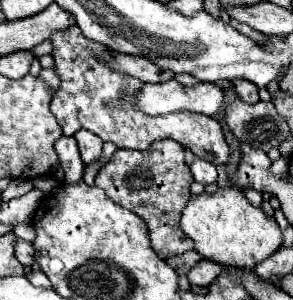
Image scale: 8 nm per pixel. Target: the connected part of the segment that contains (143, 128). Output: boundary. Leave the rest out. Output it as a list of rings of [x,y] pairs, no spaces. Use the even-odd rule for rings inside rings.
[[[78,26],[56,30],[48,40],[54,46],[54,72],[60,76],[60,88],[52,96],[50,110],[62,126],[64,136],[74,136],[78,130],[84,128],[100,136],[104,142],[112,142],[118,148],[132,148],[140,152],[144,152],[158,140],[172,138],[184,148],[192,150],[198,158],[204,158],[216,166],[226,164],[230,148],[224,140],[224,132],[218,120],[196,112],[170,112],[164,116],[148,116],[132,108],[132,96],[140,92],[144,82],[132,76],[124,76],[124,72],[116,72],[108,68],[108,64],[98,60],[98,56],[108,52],[104,44],[96,44],[94,40],[84,38]],[[112,100],[124,100],[124,104],[120,108],[114,108],[110,106]]]

